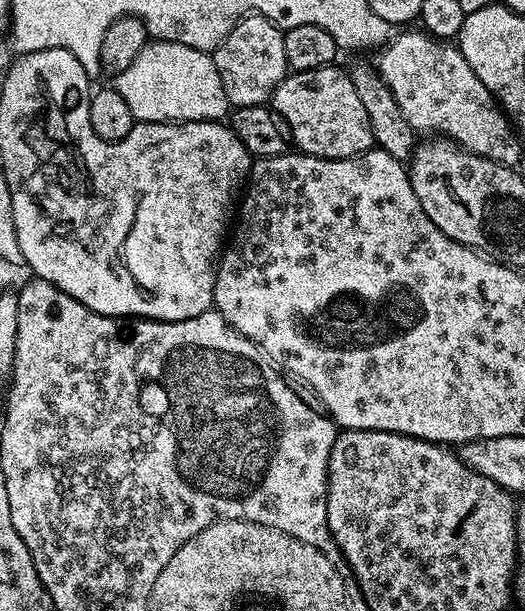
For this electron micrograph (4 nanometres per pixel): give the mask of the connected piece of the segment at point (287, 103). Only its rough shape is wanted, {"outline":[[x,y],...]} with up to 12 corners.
{"outline":[[333,64],[289,73],[270,105],[299,153],[356,158],[370,116]]}

